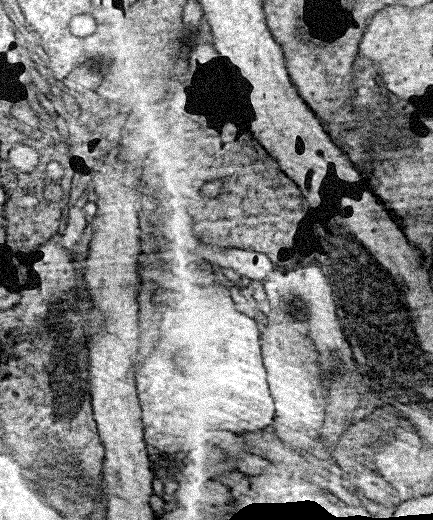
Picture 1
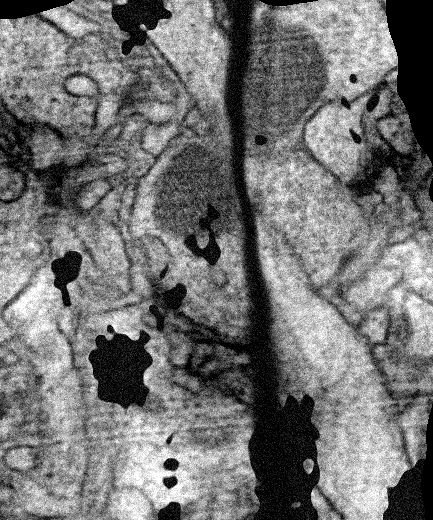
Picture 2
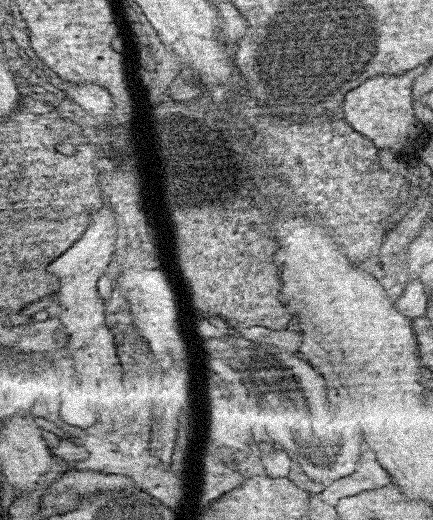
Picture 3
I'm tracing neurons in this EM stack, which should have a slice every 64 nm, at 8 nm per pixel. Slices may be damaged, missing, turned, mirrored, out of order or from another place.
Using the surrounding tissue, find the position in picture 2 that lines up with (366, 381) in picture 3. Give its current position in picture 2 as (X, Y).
(325, 409)

